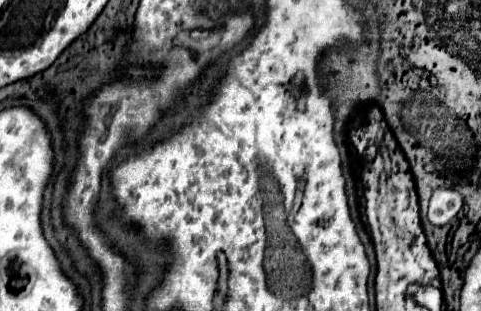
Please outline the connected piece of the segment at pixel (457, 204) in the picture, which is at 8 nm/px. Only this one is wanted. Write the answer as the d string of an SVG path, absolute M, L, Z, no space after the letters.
M437 187L429 201L429 221L437 227L447 225L463 207L463 197L453 187Z

